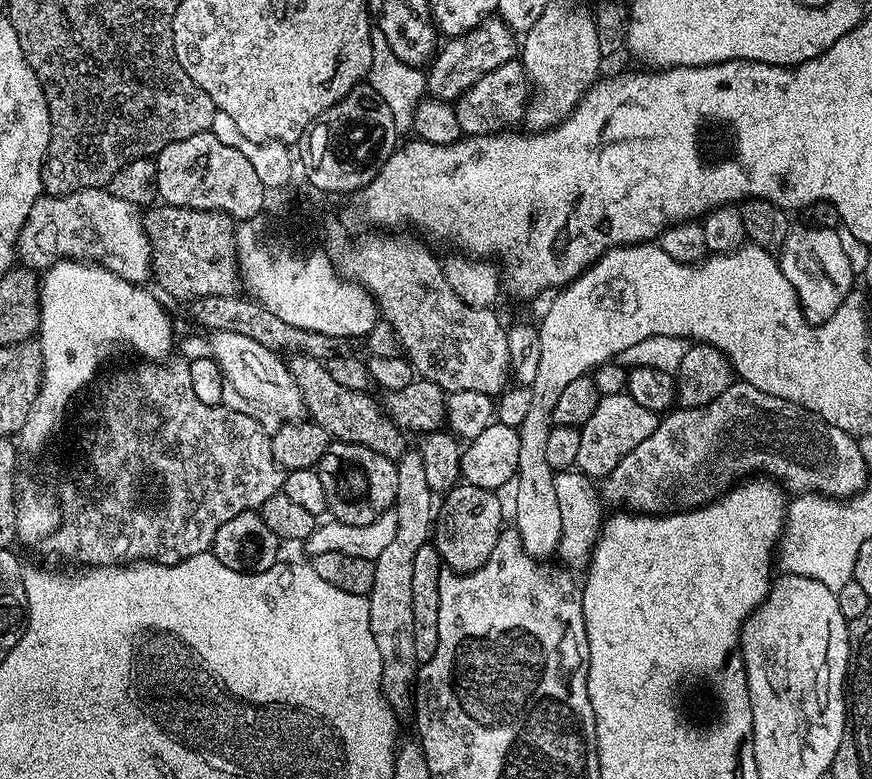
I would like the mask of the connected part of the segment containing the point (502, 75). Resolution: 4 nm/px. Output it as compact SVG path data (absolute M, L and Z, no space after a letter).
M519 59L490 70L470 86L454 102L458 126L464 136L495 136L497 132L512 130L523 121L530 99L530 81Z

